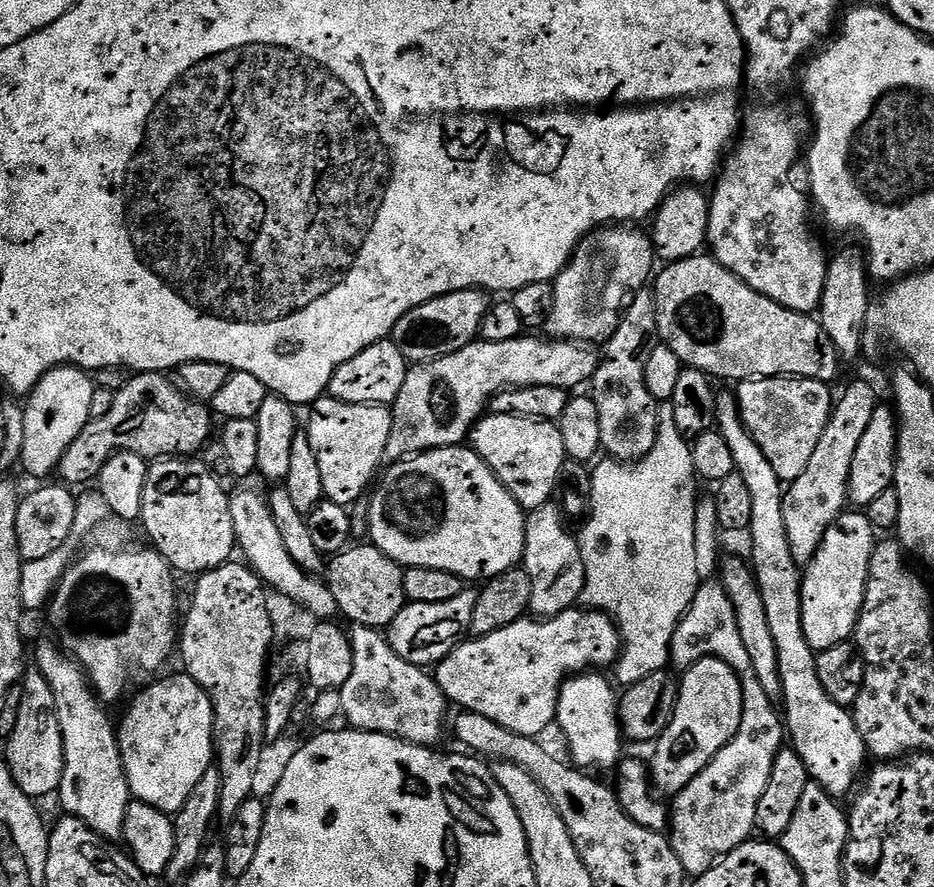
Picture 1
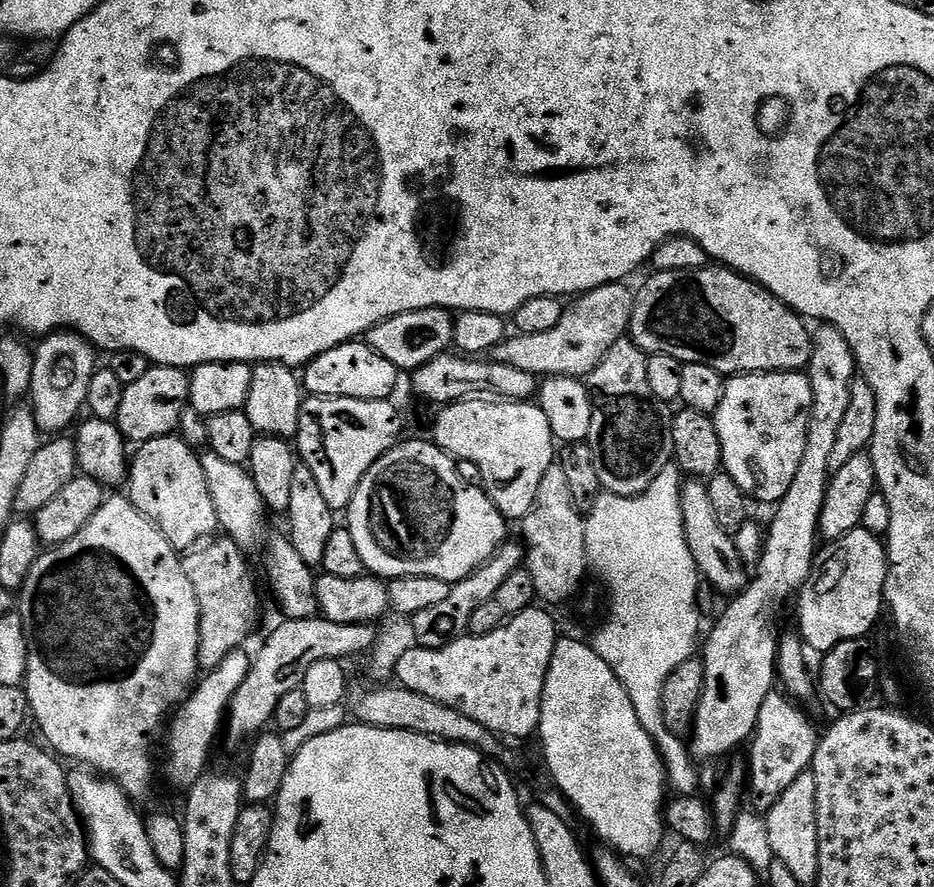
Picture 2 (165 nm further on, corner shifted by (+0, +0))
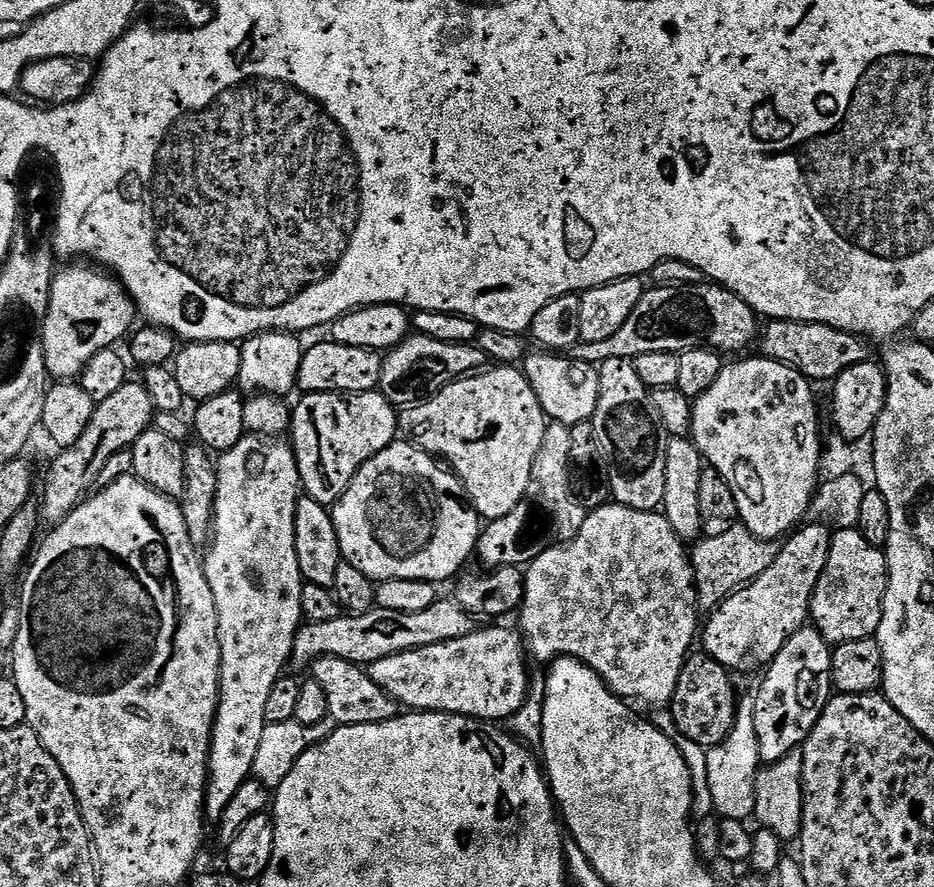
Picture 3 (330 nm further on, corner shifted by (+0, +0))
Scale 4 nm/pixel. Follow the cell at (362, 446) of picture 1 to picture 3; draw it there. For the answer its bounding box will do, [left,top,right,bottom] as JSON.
[290,390,398,506]

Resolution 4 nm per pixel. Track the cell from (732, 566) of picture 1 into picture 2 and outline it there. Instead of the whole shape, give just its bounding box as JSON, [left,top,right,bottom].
[684,479,750,594]

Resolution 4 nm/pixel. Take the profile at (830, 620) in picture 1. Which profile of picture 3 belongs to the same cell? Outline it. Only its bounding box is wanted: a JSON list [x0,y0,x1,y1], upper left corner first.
[811,528,887,646]

